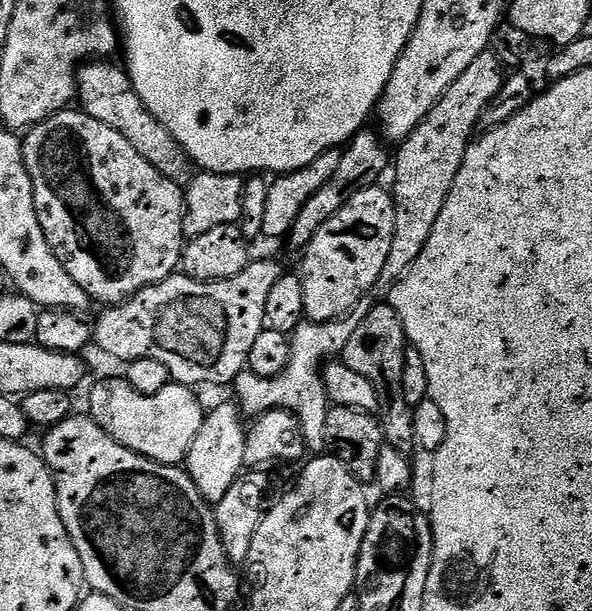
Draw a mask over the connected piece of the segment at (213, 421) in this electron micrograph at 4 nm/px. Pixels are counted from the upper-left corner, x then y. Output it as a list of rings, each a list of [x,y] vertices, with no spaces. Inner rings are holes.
[[[236,403],[217,404],[213,409],[210,407],[206,411],[203,426],[199,426],[199,434],[195,434],[195,442],[191,442],[191,450],[187,454],[183,467],[195,482],[199,494],[203,494],[203,498],[211,506],[223,502],[223,494],[231,490],[231,486],[242,475],[241,468],[246,467],[246,431],[246,421]]]

